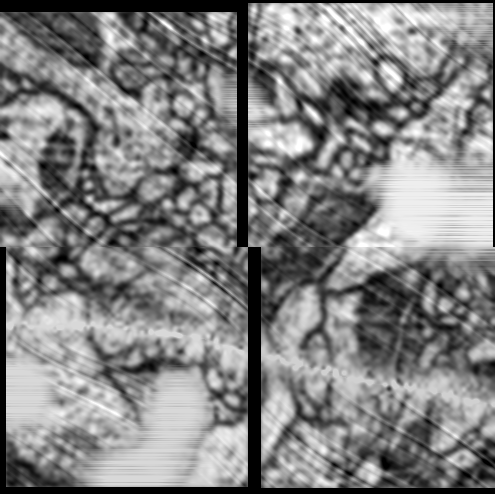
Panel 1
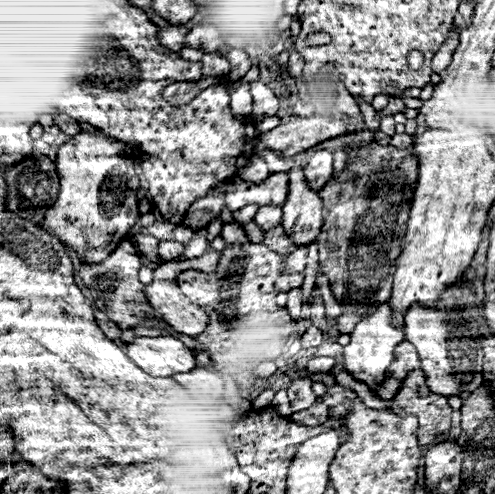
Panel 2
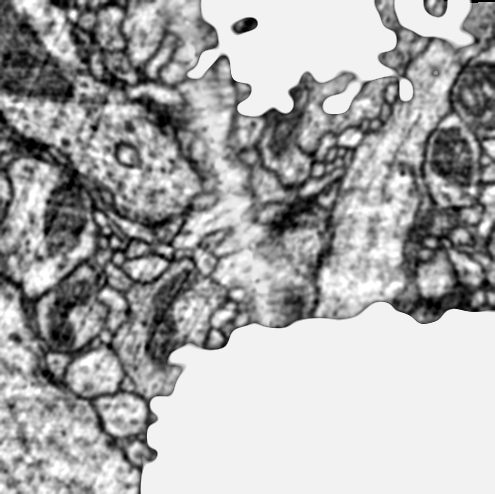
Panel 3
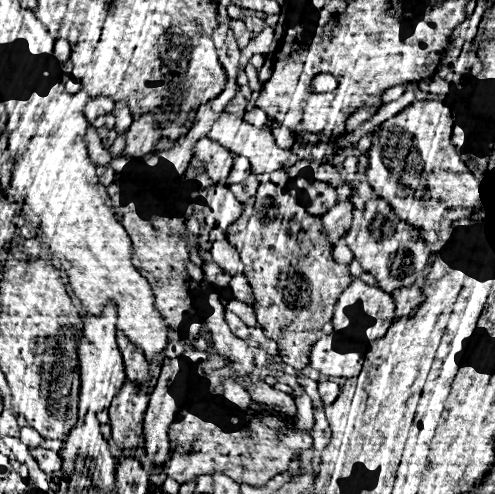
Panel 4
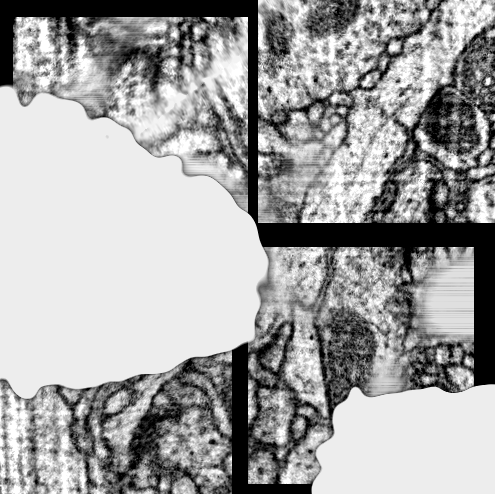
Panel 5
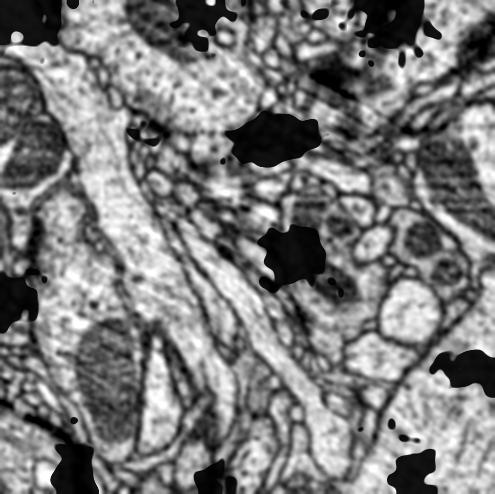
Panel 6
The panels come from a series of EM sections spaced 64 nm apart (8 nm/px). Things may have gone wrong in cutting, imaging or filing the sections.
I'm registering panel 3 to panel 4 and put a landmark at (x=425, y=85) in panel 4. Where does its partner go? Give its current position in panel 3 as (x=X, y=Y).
(x=32, y=148)

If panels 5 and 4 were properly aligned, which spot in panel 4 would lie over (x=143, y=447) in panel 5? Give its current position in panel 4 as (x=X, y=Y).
(x=251, y=445)

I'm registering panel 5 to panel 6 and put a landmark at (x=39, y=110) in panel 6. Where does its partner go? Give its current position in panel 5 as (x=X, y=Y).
(x=453, y=85)

